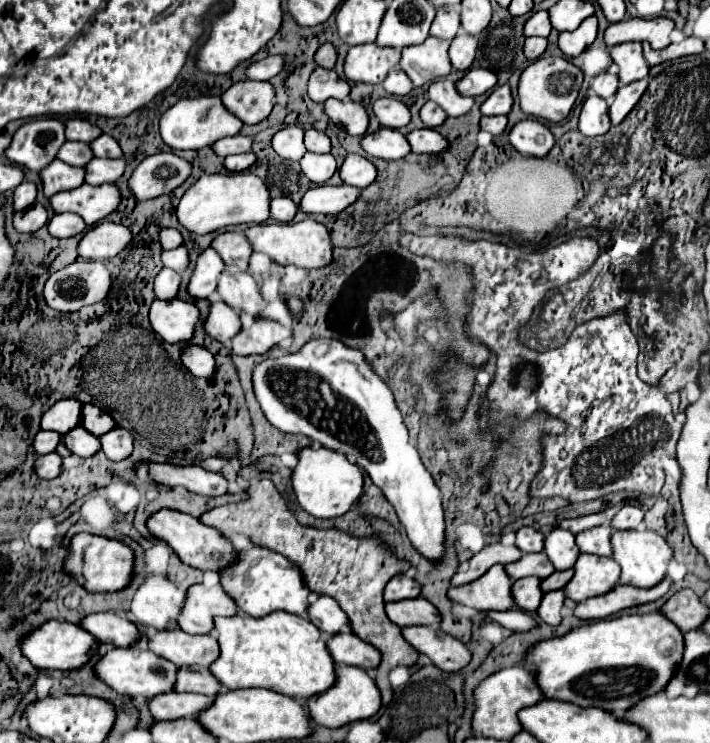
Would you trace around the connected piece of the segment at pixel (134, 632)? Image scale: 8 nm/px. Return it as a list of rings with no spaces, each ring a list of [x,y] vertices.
[[[114,613],[88,615],[88,617],[84,617],[84,621],[80,625],[84,629],[88,629],[98,641],[110,643],[110,645],[120,647],[120,649],[130,647],[142,639],[138,627],[130,619],[118,617]]]

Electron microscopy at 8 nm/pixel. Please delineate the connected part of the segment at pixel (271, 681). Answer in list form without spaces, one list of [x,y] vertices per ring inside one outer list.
[[[274,611],[272,615],[266,615],[264,619],[252,619],[248,615],[216,617],[216,633],[220,643],[220,659],[212,663],[210,671],[216,675],[216,679],[222,683],[224,689],[262,687],[262,689],[270,689],[282,695],[300,697],[308,701],[312,695],[320,695],[336,683],[334,659],[326,647],[326,635],[300,615]]]

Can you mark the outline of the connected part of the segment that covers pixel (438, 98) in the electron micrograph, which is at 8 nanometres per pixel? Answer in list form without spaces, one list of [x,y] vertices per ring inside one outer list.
[[[440,79],[440,81],[434,81],[428,89],[428,95],[434,103],[438,103],[440,107],[444,107],[444,111],[448,113],[448,117],[460,117],[460,115],[466,115],[472,105],[476,103],[474,97],[464,97],[456,91],[454,83],[448,81],[448,79]]]

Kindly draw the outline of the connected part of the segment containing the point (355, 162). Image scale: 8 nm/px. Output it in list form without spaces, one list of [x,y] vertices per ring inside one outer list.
[[[350,153],[344,161],[344,165],[340,167],[340,177],[346,185],[366,189],[376,179],[376,167],[366,157]]]

